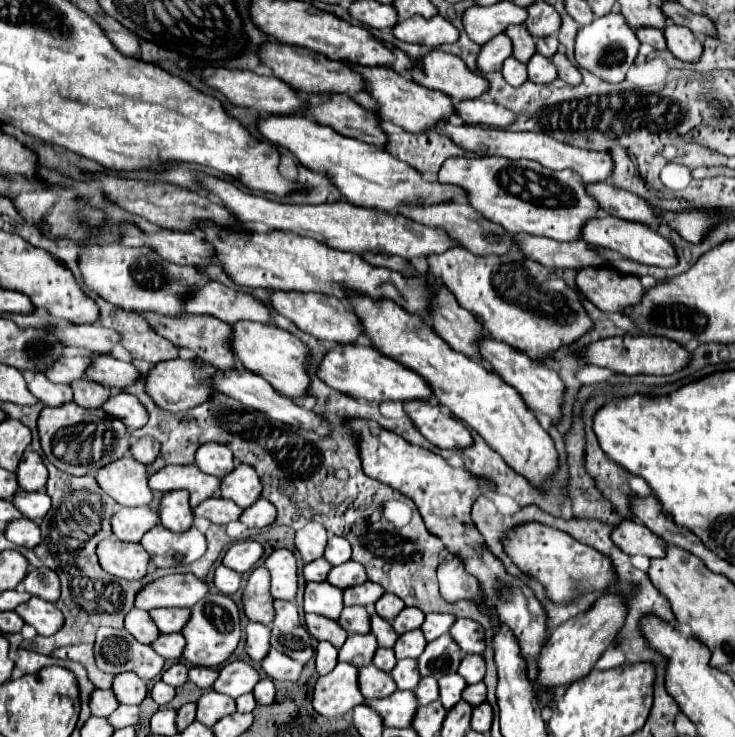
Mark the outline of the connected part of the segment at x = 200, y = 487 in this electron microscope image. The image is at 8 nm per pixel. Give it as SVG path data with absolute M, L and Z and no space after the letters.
M165 465L149 477L149 487L159 493L167 493L171 489L185 489L191 495L189 503L195 507L215 495L215 491L219 489L219 481L219 477L207 475L195 465Z

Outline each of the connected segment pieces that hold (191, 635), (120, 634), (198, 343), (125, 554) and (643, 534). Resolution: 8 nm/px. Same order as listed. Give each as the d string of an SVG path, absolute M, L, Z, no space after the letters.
M207 593L201 601L197 601L191 609L191 617L187 625L181 629L185 637L183 659L191 665L201 667L221 667L223 661L233 653L241 639L241 623L239 623L239 607L231 601L231 597L223 593Z
M99 627L95 639L95 663L105 673L115 675L133 671L143 681L149 681L163 671L165 659L149 645L135 641L125 629Z
M139 313L151 327L155 333L159 333L161 337L169 339L173 345L177 347L187 347L193 353L197 353L197 357L209 365L215 365L219 369L227 369L227 365L235 365L235 357L231 353L231 349L227 349L227 337L231 337L231 329L229 325L225 325L223 321L211 317L211 315L191 315L191 313L183 313L183 315L159 315L159 313Z
M109 537L97 545L99 565L121 579L141 579L147 573L149 553L139 543L119 541Z
M625 519L611 529L611 541L627 555L645 555L645 557L663 557L665 541L659 539L641 523Z

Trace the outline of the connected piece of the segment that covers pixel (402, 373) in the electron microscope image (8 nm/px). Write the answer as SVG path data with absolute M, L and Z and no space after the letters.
M347 343L347 345L337 345L335 349L329 349L321 363L315 369L315 375L327 383L329 387L351 395L351 397L361 397L365 401L409 401L409 399L429 399L431 389L423 377L419 377L415 371L403 367L401 363L385 357L377 349L369 345L359 345L359 343Z

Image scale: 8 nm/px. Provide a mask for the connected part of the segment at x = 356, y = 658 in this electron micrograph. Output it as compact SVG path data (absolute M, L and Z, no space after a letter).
M373 633L349 635L347 641L343 643L343 647L339 649L339 661L351 663L359 669L359 667L371 663L375 649L377 649L377 641L375 641Z

